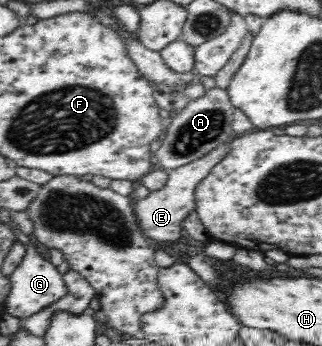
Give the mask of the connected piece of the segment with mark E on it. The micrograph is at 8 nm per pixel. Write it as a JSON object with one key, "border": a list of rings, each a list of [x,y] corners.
{"border":[[[229,143],[216,147],[206,156],[169,172],[168,180],[161,190],[149,191],[146,198],[134,202],[137,221],[139,221],[145,237],[163,242],[176,241],[181,236],[183,220],[187,218],[187,215],[192,214],[196,208],[195,188],[211,173],[211,170],[214,170],[219,162],[223,161],[223,158],[227,157],[229,152],[231,152]]]}

